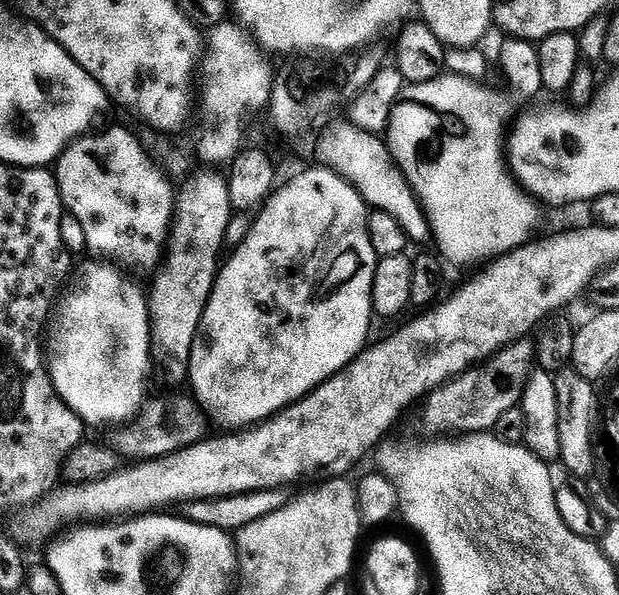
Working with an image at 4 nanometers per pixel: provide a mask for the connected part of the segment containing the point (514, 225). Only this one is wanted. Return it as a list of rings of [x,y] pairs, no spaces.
[[[441,74],[428,83],[405,87],[402,99],[394,106],[386,133],[386,143],[396,165],[416,191],[428,216],[434,244],[440,247],[439,255],[452,264],[472,264],[486,254],[499,258],[515,248],[523,248],[533,239],[532,231],[542,209],[509,174],[502,157],[502,139],[509,127],[508,115],[512,108],[502,93],[482,87],[453,74]]]

